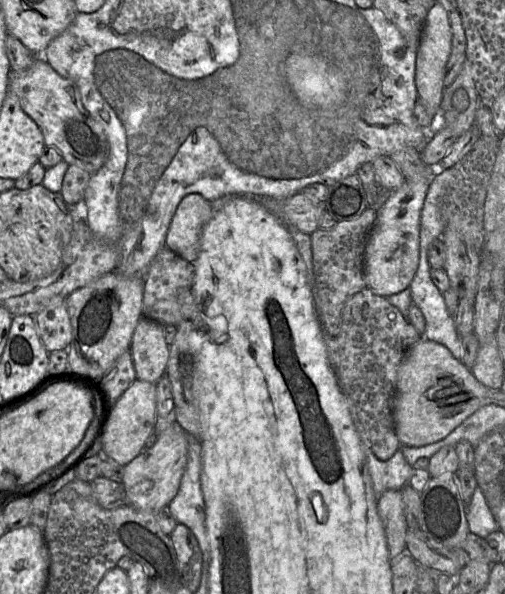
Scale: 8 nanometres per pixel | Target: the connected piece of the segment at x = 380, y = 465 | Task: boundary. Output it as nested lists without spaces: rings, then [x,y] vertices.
[[[362,438],[361,442],[376,499],[384,491],[401,490],[408,484],[413,467],[406,461],[400,449],[388,460],[380,460]]]

